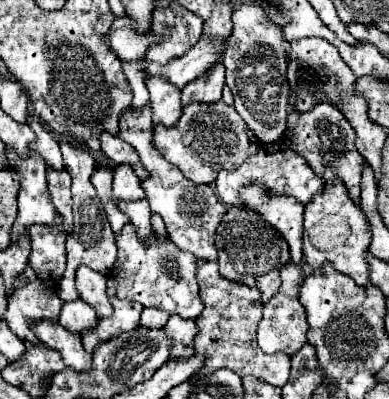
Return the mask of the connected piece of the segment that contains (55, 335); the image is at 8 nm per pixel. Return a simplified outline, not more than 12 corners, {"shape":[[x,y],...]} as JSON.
{"shape":[[40,320],[30,328],[42,344],[60,352],[78,372],[92,368],[80,334],[58,320]]}

